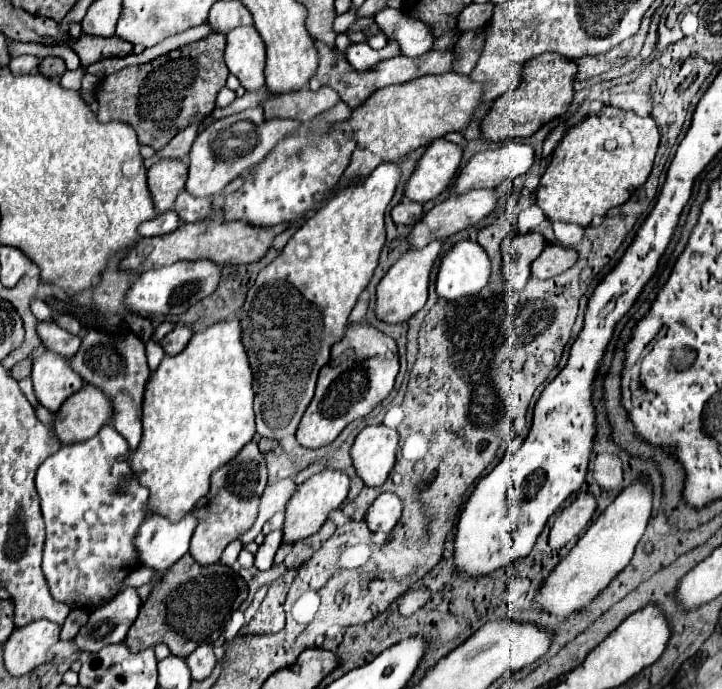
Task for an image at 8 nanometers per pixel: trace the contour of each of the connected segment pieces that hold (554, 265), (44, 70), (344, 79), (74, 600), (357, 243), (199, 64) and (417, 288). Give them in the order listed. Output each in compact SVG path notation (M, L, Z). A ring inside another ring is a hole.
M548 244L542 254L532 262L534 278L552 278L568 270L576 262L578 254L574 248L564 248L556 244Z
M48 56L40 62L40 74L52 78L52 76L62 76L66 72L66 66L64 66L64 60L58 58L58 56Z
M316 42L316 48L318 48L318 54L320 54L320 66L318 66L318 72L314 74L314 78L308 84L310 90L318 90L320 86L330 86L330 88L334 88L340 94L340 100L346 102L350 108L360 106L372 92L376 92L376 90L380 90L384 86L404 84L408 80L414 80L414 78L420 78L420 76L426 76L426 74L444 74L444 72L450 70L452 60L454 60L454 52L450 52L450 50L446 50L446 52L428 50L426 54L422 54L418 58L398 56L398 58L390 58L390 60L378 62L370 70L358 72L358 70L352 70L352 66L346 62L346 56L340 50L330 48L324 42Z
M104 424L100 432L84 442L74 442L62 446L56 454L46 458L36 472L36 488L42 500L42 516L46 522L46 546L42 570L48 580L50 592L56 600L66 602L70 608L92 608L100 600L110 598L122 580L138 566L138 554L134 550L134 534L146 518L148 488L140 486L128 460L118 460L118 456L128 456L128 442L110 426Z
M380 164L360 184L340 190L308 222L296 228L284 250L258 274L254 286L248 290L240 314L242 344L254 374L256 430L264 438L282 440L286 434L296 434L300 418L314 396L318 372L328 362L330 348L344 338L346 320L378 264L386 240L384 212L394 196L398 178L400 168L396 164Z
M212 32L202 40L160 56L158 60L130 66L106 76L96 90L96 98L100 104L98 120L126 122L128 108L128 124L136 130L140 144L148 144L154 150L160 150L182 128L190 126L192 122L204 120L214 110L216 94L226 84L226 78L230 74L222 58L224 46L226 36Z
M430 242L422 250L408 250L400 256L400 260L386 272L386 276L380 280L376 288L376 318L388 324L402 324L408 322L410 316L414 316L418 310L424 308L428 298L428 278L430 268L434 266L436 258L440 256L442 242Z

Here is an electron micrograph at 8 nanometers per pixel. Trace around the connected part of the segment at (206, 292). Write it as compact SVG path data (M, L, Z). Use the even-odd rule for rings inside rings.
M210 260L176 262L158 270L142 272L126 292L124 306L132 314L182 314L202 298L210 296L220 280L220 266Z

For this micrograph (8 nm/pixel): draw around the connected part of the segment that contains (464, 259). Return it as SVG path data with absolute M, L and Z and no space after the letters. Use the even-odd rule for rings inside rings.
M460 240L440 260L436 292L446 300L478 294L490 278L490 258L478 242Z

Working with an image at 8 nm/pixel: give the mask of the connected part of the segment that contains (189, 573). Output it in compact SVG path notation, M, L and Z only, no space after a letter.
M184 554L174 566L170 566L162 580L154 584L124 642L130 652L154 648L156 644L164 642L174 656L186 658L200 644L212 642L222 634L230 614L240 608L246 596L248 588L232 568L220 562L200 566L190 554Z

